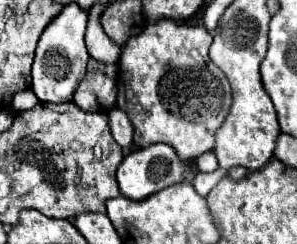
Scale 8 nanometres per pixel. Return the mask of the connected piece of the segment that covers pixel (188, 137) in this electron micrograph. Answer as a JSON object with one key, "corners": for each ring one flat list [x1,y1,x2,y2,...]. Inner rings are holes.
{"corners":[[159,20,127,40,119,60,117,108,131,120,137,148,157,142,171,144,183,162,213,150,215,132,231,108,231,88,225,74,207,56,211,42,213,36,203,26,187,26,175,20],[191,48,199,50,201,64,187,54]]}

